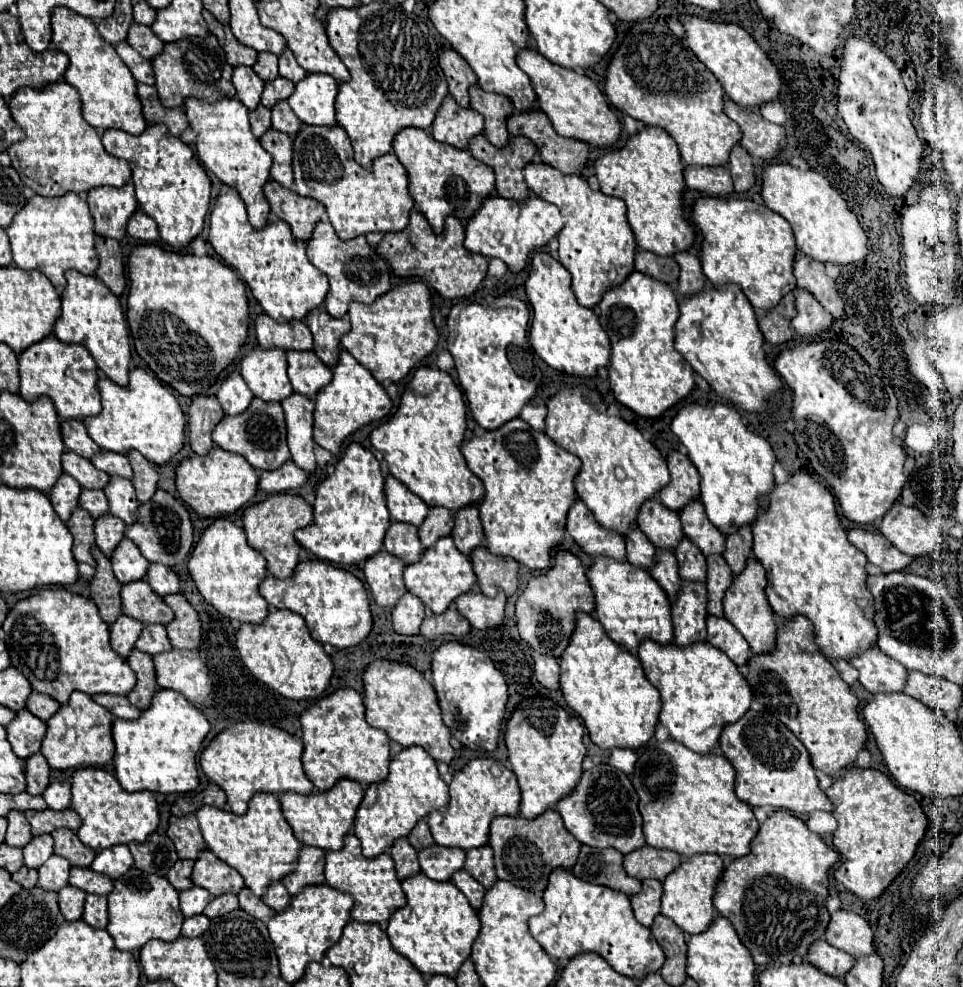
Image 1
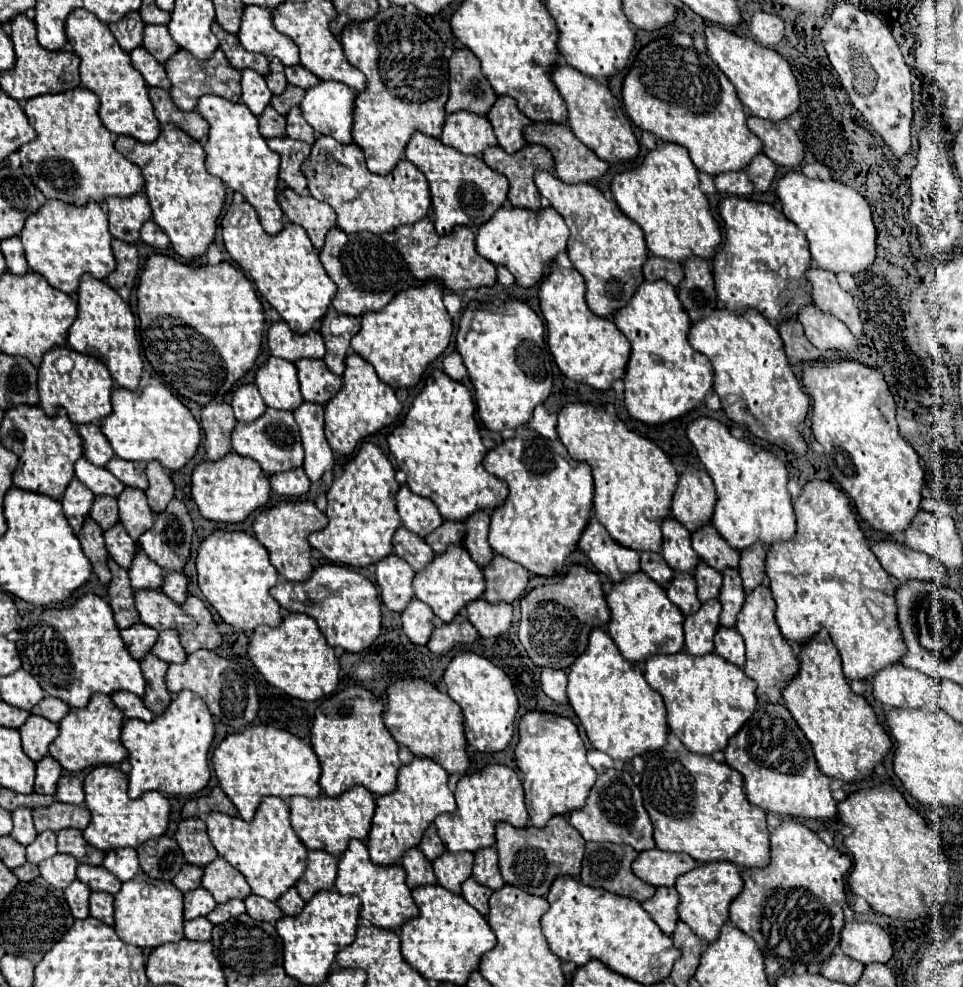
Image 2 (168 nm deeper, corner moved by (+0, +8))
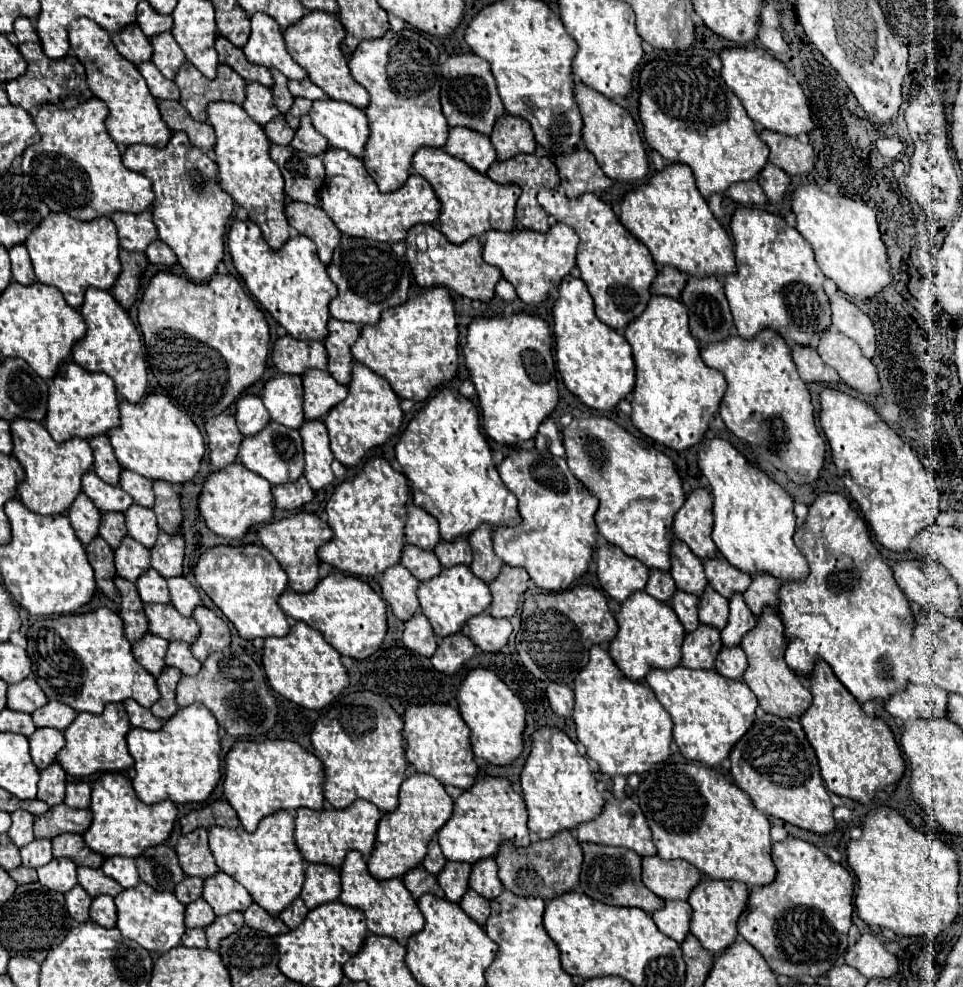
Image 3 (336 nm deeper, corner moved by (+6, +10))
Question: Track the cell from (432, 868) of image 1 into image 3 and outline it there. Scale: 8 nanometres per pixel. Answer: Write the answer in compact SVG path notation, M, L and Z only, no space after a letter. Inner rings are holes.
M447 861L445 863L445 867L437 875L437 881L441 883L441 889L445 891L445 899L457 903L463 897L463 893L469 887L467 885L469 883L469 871L471 871L469 863L459 863L459 861Z

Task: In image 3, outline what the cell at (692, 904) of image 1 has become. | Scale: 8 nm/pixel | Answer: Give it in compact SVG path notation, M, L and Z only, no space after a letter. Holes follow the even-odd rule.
M703 877L699 885L691 889L687 899L693 909L691 923L689 923L691 935L695 935L699 943L711 953L719 953L725 947L729 947L737 937L737 919L747 905L747 895L749 895L749 887L741 881L731 881L731 879L717 881L711 877Z

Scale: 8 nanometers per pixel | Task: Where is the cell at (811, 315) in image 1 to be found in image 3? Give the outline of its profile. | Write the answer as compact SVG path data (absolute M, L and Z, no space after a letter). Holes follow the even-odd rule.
M831 327L819 333L817 353L853 389L863 393L879 393L881 385L871 359L867 359L857 347L857 343L841 331Z

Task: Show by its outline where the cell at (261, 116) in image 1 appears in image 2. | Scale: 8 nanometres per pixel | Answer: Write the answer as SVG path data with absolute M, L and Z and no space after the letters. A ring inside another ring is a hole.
M267 107L265 113L259 117L259 131L265 139L271 137L285 137L285 117L281 117L279 113L275 113L275 109Z

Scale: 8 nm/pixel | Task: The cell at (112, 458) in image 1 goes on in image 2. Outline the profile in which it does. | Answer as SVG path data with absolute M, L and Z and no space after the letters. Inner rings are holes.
M113 457L113 459L107 463L107 469L109 469L121 483L125 483L127 487L141 489L141 491L147 489L145 465L139 465L139 463L133 463L133 461L119 461L119 457Z

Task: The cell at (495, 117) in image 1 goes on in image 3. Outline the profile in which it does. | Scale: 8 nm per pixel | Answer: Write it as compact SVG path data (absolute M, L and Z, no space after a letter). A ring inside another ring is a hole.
M503 113L501 117L497 117L489 139L497 149L497 161L511 159L519 153L535 153L537 149L531 125L511 113Z

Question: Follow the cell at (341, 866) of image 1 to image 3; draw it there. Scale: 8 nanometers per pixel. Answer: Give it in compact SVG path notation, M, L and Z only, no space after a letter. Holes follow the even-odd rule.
M349 851L341 869L341 903L357 907L367 917L367 929L375 935L393 937L397 941L405 941L417 931L423 929L423 915L417 907L417 901L409 895L401 879L385 879L383 883L367 871L367 863L359 851Z

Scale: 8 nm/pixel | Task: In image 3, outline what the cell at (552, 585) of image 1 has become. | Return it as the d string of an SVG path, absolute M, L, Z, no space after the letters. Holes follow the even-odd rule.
M575 585L559 593L527 595L527 599L521 605L521 631L515 637L515 649L525 669L537 679L571 685L577 671L581 671L581 667L585 667L585 661L589 661L589 649L599 643L609 643L615 633L617 633L617 623L613 613L609 611L607 597L591 585Z

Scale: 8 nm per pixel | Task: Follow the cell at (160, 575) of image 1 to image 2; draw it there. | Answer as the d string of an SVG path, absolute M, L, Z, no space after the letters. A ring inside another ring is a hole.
M181 571L165 573L165 581L163 581L161 591L163 591L169 599L173 599L177 605L181 605L183 599L189 597L189 591L187 591L187 577L185 577Z

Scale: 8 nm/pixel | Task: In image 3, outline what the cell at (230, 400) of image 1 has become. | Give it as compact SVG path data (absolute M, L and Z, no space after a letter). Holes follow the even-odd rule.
M245 393L235 401L235 419L243 435L255 435L265 423L269 423L269 413L257 395Z

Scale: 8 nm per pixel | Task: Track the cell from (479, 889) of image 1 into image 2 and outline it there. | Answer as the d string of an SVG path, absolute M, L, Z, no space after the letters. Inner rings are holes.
M473 877L467 879L463 883L463 897L481 913L481 915L487 915L489 913L489 897L491 897L491 889L479 885Z

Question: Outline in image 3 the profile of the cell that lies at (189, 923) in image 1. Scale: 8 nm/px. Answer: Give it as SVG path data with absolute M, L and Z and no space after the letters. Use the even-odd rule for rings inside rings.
M197 927L197 929L187 929L181 941L185 947L199 947L205 949L207 947L207 937L205 937L205 929Z

